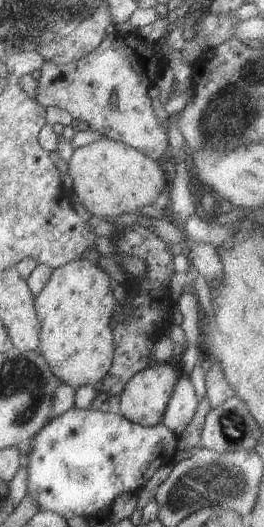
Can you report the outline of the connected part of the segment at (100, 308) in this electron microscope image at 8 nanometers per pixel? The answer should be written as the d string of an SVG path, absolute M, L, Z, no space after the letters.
M86 258L71 261L53 270L46 287L35 298L36 313L42 326L39 354L62 383L77 390L82 386L97 385L106 377L113 364L115 343L109 321L118 301L113 296L110 278L98 264Z

